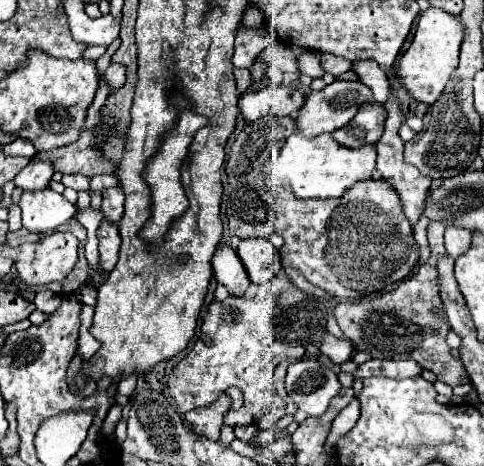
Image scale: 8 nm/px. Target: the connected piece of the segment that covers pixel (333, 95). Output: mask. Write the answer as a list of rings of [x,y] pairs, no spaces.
[[[334,80],[330,86],[318,90],[318,92],[310,92],[306,96],[306,102],[304,106],[296,112],[294,116],[294,122],[296,122],[296,128],[300,130],[302,136],[306,138],[314,138],[314,136],[320,136],[324,132],[334,132],[342,126],[346,126],[354,114],[358,112],[358,106],[362,102],[374,102],[372,98],[372,92],[370,88],[366,88],[364,84],[360,84],[358,80],[352,80],[352,82],[346,82],[346,80]]]

